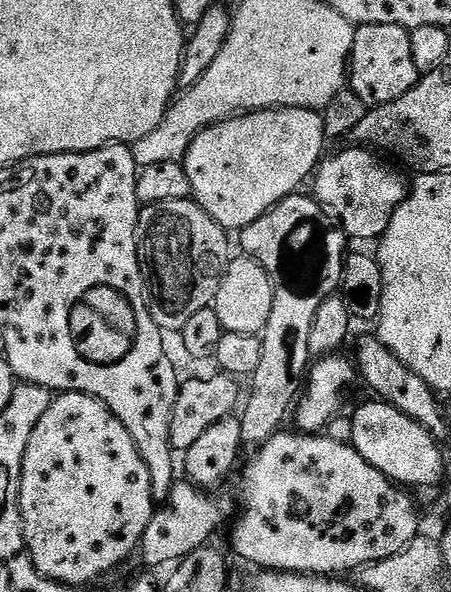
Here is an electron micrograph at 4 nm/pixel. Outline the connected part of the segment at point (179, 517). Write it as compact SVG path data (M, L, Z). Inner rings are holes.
M190 480L176 481L166 502L152 513L143 540L139 543L137 554L143 557L145 565L163 566L166 562L178 564L214 539L211 537L218 532L223 522L223 510L218 500L207 494L210 493L206 489Z

